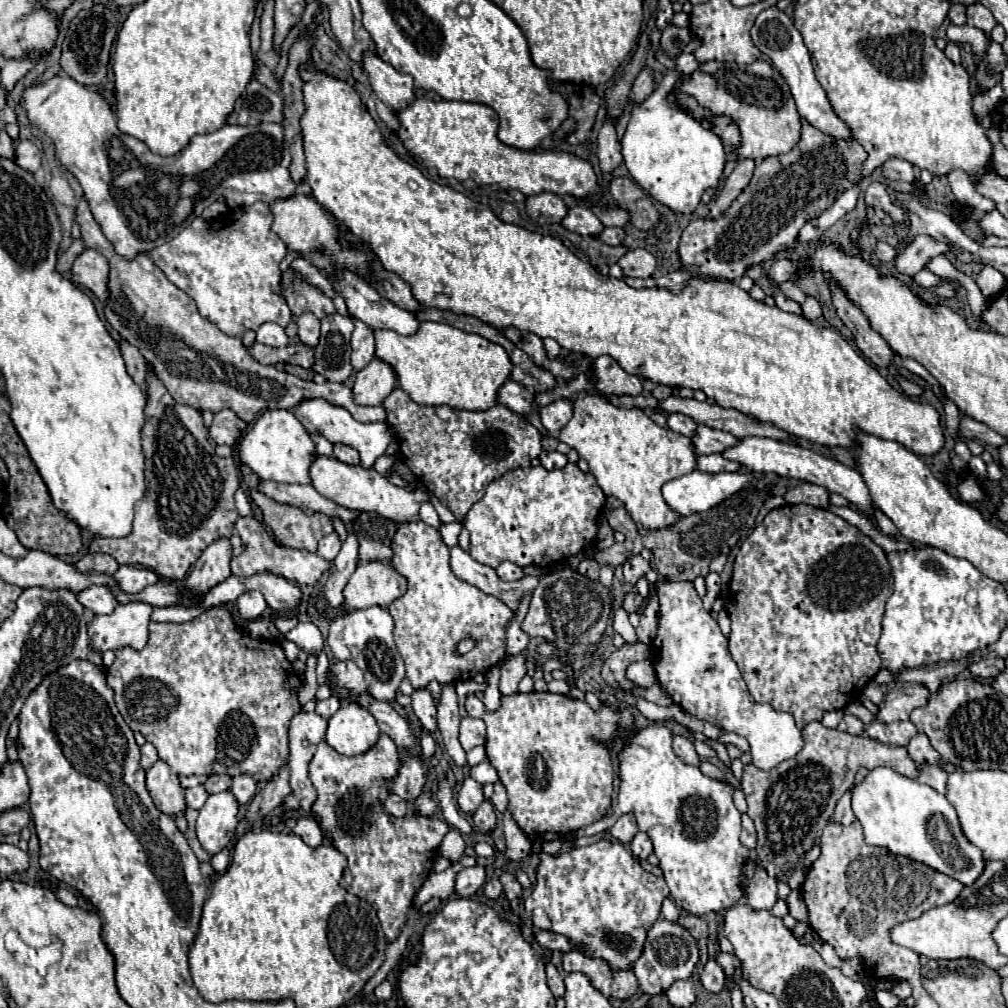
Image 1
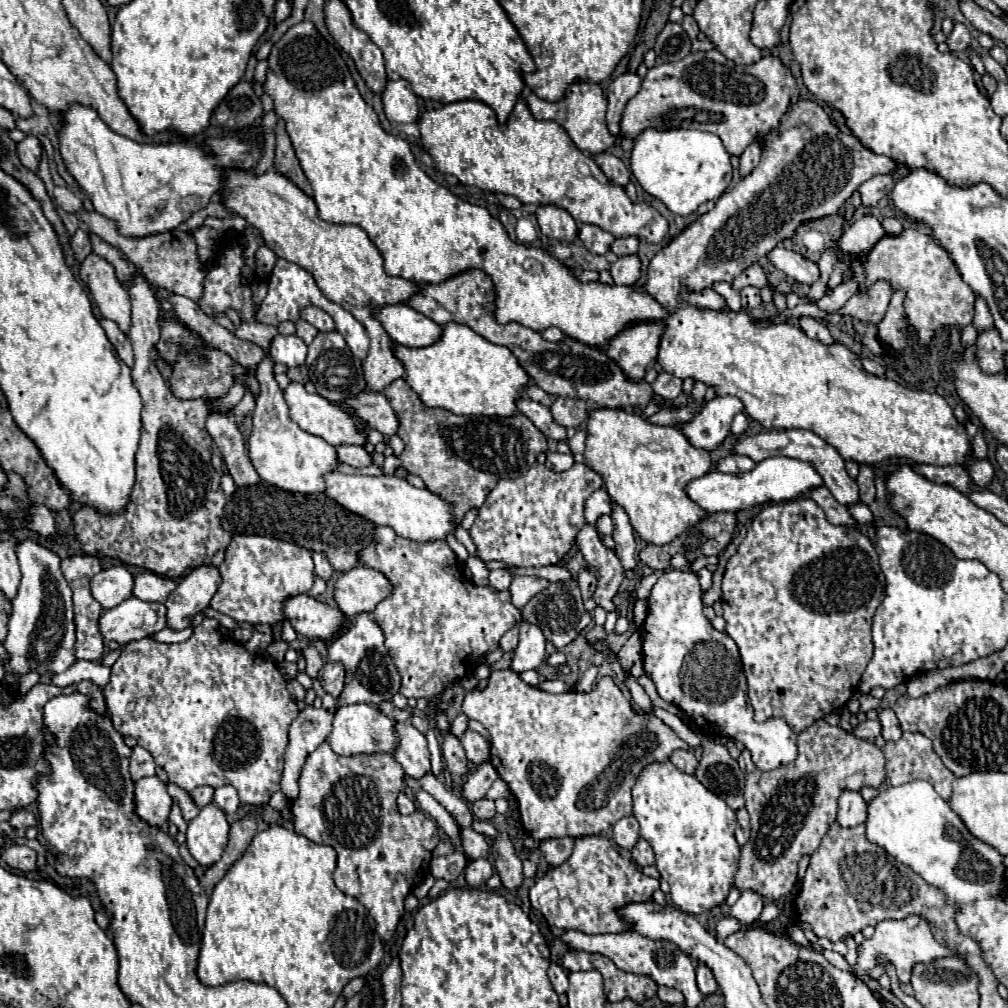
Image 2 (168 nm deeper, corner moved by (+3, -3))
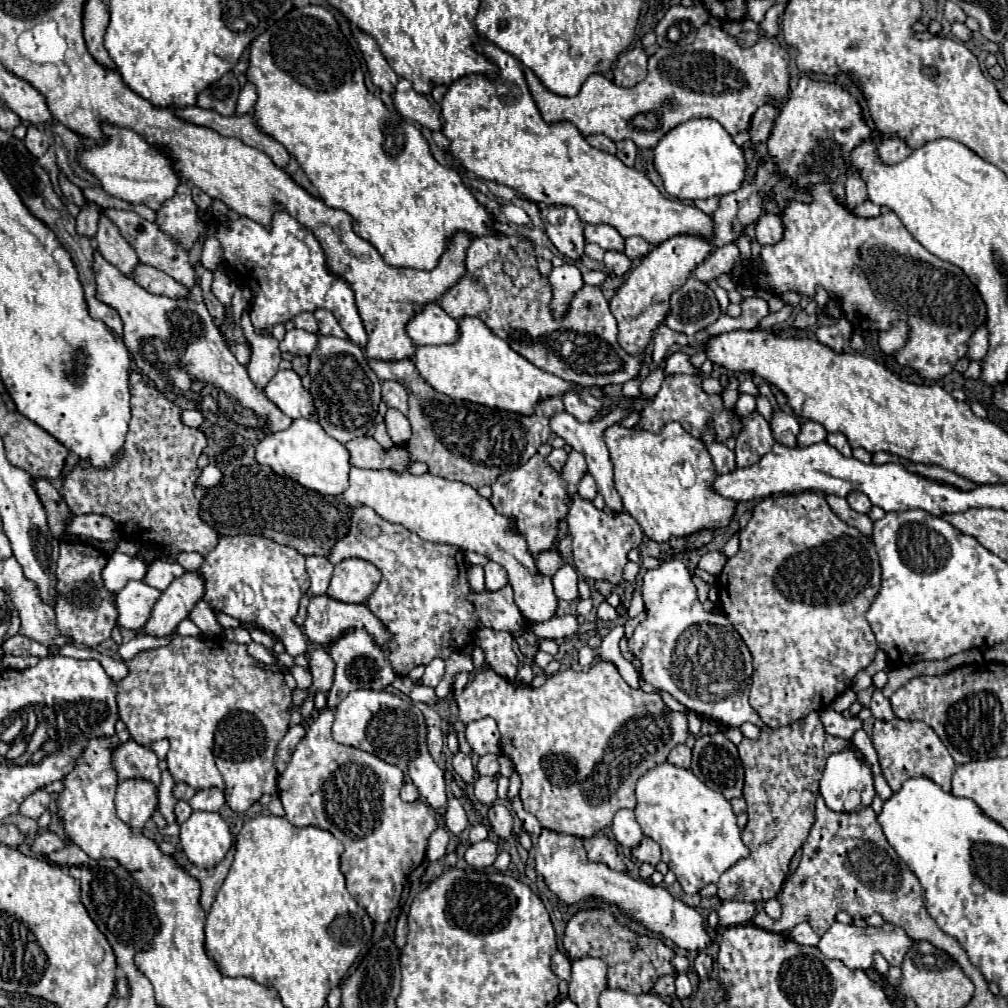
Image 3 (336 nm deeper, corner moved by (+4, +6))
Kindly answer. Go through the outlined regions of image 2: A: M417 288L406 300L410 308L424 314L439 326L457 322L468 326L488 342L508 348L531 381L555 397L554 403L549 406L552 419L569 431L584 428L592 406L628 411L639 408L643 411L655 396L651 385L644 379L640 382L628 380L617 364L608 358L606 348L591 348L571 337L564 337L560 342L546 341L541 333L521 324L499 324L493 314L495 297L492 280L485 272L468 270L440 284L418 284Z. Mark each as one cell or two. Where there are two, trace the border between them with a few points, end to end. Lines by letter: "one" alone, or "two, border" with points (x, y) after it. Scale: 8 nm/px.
A: two, border (555, 397), (558, 395), (578, 397), (592, 405)

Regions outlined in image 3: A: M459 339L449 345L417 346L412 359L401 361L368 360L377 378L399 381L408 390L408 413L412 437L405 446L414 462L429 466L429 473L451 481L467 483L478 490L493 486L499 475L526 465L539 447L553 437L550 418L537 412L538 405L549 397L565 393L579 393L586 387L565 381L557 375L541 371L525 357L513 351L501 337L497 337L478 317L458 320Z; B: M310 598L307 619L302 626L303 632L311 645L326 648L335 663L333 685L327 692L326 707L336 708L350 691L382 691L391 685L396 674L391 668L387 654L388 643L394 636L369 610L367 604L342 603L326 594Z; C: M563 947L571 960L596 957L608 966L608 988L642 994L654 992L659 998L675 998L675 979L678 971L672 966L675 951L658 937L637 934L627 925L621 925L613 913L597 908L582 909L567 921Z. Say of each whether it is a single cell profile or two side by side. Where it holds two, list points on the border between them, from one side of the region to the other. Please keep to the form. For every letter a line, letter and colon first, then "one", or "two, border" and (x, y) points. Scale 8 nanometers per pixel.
A: two, border (412, 359), (418, 373), (427, 382), (452, 398), (470, 400), (525, 415), (537, 412)
B: two, border (326, 648), (347, 630), (361, 628), (386, 655)
C: two, border (675, 977), (670, 974), (663, 974), (652, 986), (652, 991)

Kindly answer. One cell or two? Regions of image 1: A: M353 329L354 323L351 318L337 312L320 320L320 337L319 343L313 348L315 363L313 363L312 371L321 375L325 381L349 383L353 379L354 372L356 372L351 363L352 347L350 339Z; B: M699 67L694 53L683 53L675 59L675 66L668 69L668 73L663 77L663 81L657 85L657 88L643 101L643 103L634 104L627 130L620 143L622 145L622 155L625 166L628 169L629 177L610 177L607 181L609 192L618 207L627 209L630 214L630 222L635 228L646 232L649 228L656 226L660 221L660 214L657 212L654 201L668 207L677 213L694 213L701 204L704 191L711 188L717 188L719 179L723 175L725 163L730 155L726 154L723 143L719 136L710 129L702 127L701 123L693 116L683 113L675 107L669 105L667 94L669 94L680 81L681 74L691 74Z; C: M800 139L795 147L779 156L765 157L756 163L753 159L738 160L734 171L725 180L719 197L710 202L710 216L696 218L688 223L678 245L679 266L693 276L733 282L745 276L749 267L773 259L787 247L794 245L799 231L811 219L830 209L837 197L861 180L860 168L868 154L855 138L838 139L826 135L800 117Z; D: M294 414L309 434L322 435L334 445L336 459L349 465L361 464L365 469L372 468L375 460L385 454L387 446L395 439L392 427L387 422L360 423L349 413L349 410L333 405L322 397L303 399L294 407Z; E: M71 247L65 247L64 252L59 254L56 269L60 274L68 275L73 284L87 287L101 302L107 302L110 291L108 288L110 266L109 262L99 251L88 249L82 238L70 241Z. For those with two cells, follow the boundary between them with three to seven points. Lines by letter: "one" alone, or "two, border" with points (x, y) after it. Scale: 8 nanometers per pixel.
A: one
B: two, border (631, 178), (642, 189), (653, 201)
C: two, border (757, 163), (748, 183), (727, 207), (718, 216), (709, 216)
D: two, border (334, 445), (337, 442), (341, 442), (352, 446), (359, 454), (360, 463)
E: two, border (85, 247), (73, 261), (68, 275)

